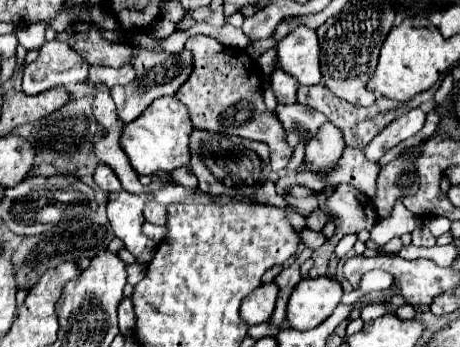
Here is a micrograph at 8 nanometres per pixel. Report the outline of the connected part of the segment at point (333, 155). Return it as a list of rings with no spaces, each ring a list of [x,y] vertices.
[[[326,123],[318,135],[306,145],[306,157],[304,163],[310,173],[316,173],[320,179],[324,179],[340,161],[340,155],[344,153],[344,139],[340,135],[340,129],[332,123]]]

